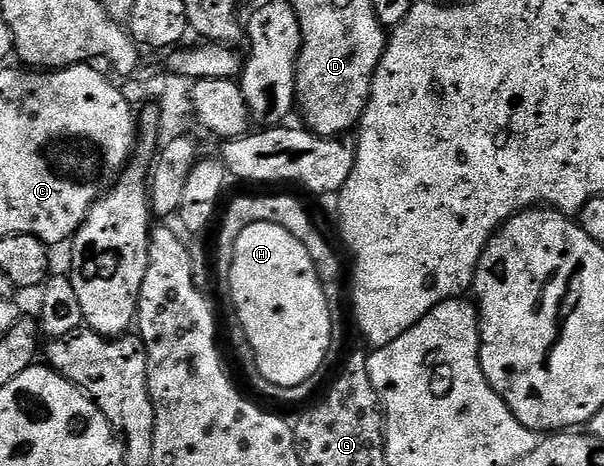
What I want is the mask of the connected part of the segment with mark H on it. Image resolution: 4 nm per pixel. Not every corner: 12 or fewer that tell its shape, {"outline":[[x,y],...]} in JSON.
{"outline":[[249,225],[229,282],[265,381],[310,384],[333,324],[313,257]]}

